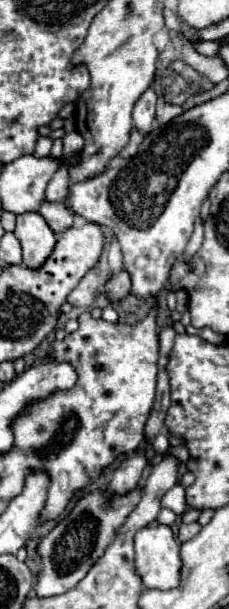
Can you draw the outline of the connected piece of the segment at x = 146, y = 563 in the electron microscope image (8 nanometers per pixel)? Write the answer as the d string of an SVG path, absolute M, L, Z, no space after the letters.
M145 526L135 534L135 570L145 588L169 590L179 584L179 542L169 526Z

